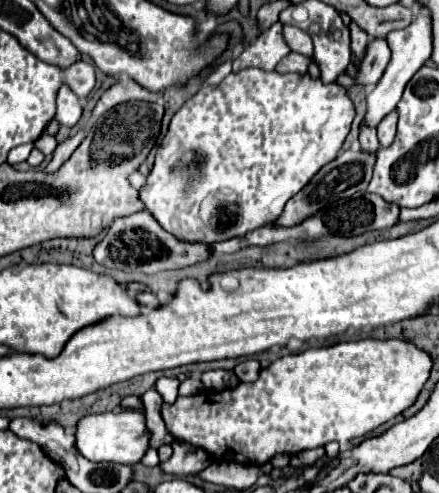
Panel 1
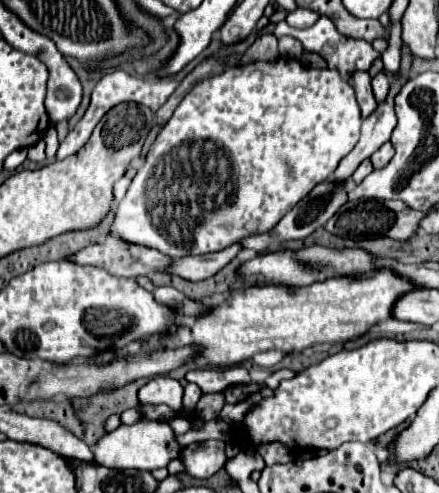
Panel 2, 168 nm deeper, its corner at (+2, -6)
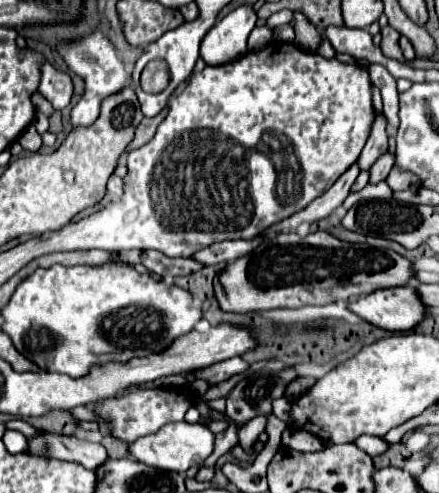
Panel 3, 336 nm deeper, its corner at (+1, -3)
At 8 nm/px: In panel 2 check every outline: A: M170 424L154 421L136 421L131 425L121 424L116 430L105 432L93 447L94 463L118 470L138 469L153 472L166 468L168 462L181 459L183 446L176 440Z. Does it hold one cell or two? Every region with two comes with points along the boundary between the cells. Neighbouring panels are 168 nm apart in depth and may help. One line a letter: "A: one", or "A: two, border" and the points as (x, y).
A: one

